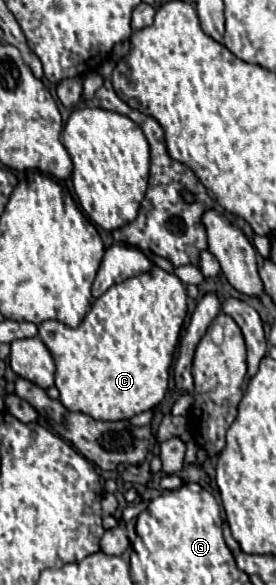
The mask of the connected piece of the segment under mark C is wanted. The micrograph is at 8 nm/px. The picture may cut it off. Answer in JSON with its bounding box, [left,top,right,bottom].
[39,266,187,420]

